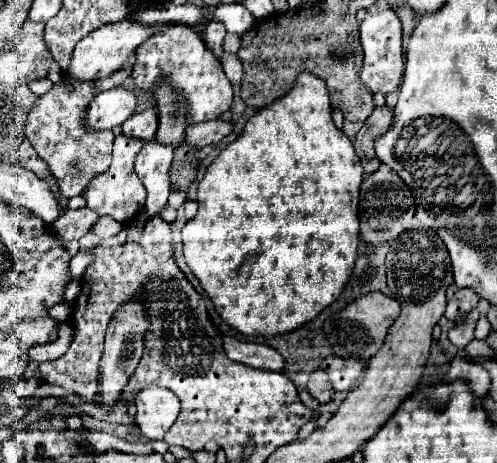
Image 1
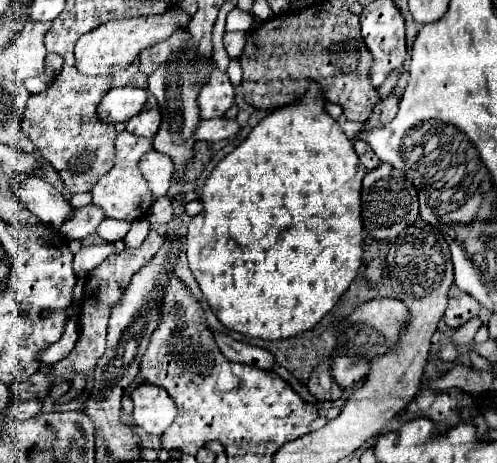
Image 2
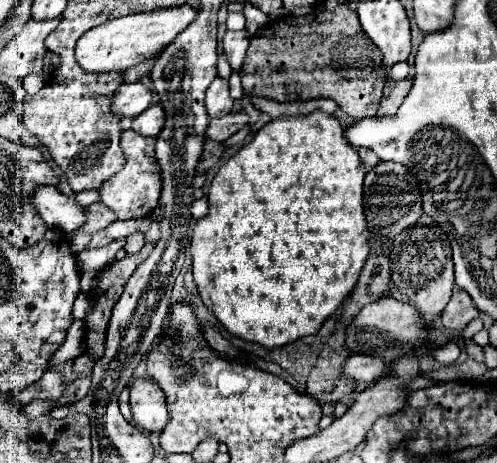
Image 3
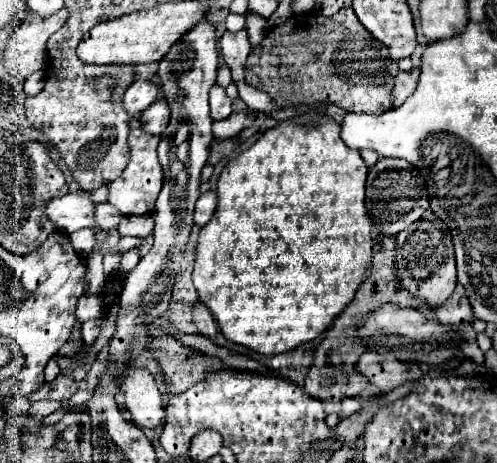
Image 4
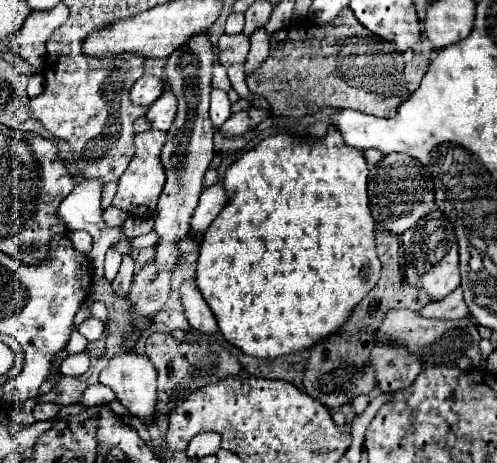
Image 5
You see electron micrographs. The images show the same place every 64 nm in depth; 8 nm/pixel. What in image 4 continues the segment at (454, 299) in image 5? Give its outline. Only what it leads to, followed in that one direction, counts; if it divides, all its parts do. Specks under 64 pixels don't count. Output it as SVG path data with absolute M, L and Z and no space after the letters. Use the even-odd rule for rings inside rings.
M464 288L456 290L446 302L434 310L438 321L447 326L466 324L472 316L472 308L464 296Z

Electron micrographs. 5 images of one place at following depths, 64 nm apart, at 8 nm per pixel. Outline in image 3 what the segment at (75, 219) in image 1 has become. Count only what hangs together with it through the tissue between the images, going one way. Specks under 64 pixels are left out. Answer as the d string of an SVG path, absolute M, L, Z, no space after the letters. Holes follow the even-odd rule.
M96 202L96 204L88 206L88 222L80 230L88 232L88 234L94 234L98 230L104 230L112 222L116 222L116 214L110 212L108 208L104 208L104 204Z

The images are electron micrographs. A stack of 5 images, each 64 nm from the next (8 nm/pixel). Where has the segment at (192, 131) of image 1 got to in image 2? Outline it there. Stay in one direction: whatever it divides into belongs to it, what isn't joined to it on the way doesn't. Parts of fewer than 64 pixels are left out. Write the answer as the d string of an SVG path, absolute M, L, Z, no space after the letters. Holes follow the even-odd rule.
M216 118L216 120L202 120L200 126L196 128L194 136L196 140L206 140L206 142L220 142L232 134L238 132L238 122L228 120L228 118Z

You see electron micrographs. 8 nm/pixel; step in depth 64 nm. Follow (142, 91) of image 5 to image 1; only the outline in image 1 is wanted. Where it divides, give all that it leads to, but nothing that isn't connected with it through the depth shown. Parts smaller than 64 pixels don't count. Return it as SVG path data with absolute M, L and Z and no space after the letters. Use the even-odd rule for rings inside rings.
M114 88L96 94L86 110L86 126L90 130L112 130L128 120L138 104L138 94L126 88Z

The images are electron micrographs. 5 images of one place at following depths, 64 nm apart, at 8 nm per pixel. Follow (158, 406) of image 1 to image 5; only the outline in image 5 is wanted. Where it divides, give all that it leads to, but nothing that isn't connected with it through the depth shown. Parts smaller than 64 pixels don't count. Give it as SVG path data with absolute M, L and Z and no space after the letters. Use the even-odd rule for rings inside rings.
M120 352L100 372L98 380L100 380L100 384L114 390L116 400L120 400L120 404L128 412L146 420L152 414L154 404L156 404L156 378L158 378L156 366L152 364L152 360L148 356L142 356L142 354L136 354L136 352Z

